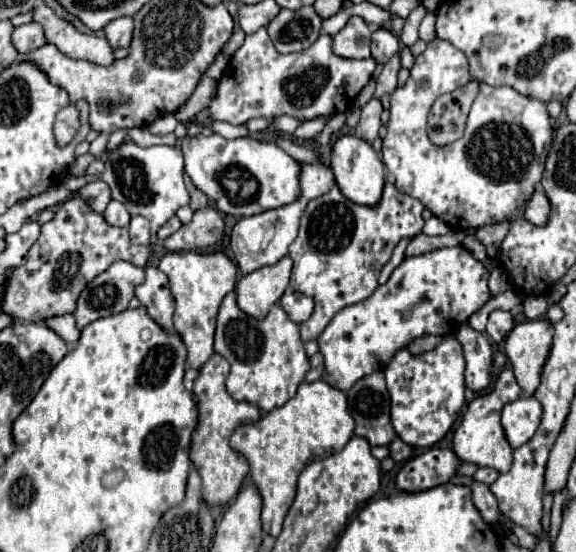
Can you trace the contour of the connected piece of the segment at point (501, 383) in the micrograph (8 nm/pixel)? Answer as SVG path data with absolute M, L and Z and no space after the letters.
M504 369L490 393L468 403L468 409L462 415L462 423L454 431L454 439L452 439L452 451L456 453L456 457L462 463L474 463L478 467L492 467L500 473L506 473L510 469L512 447L508 445L508 441L504 437L502 425L500 425L500 411L506 403L516 401L520 397L520 393L522 393L522 389L520 389L514 373L510 369Z

